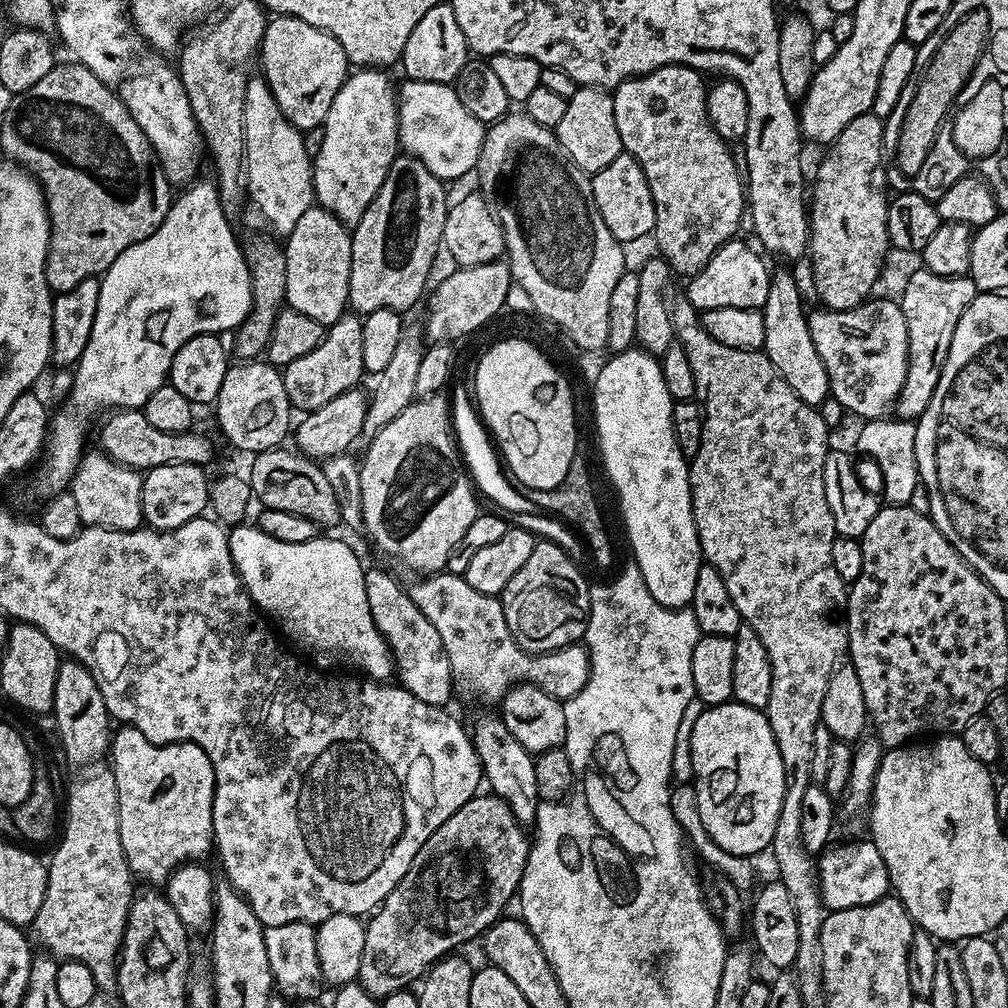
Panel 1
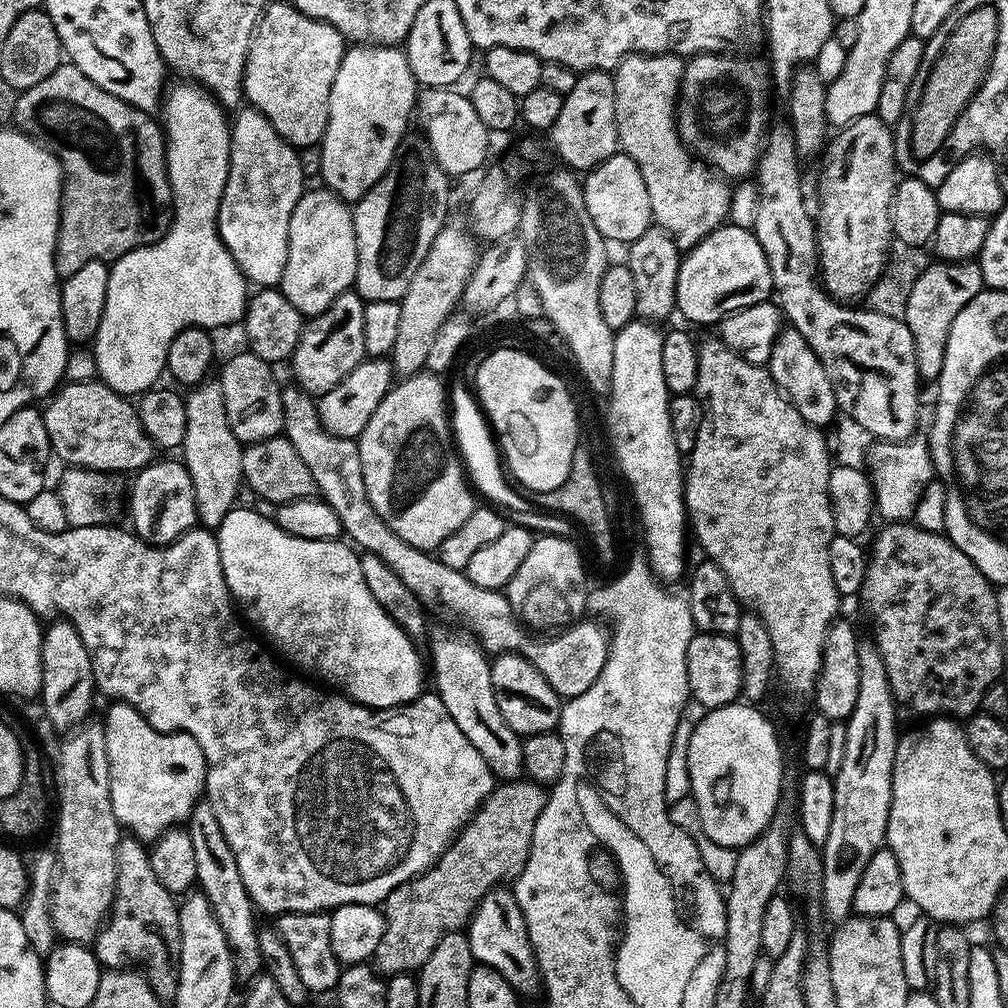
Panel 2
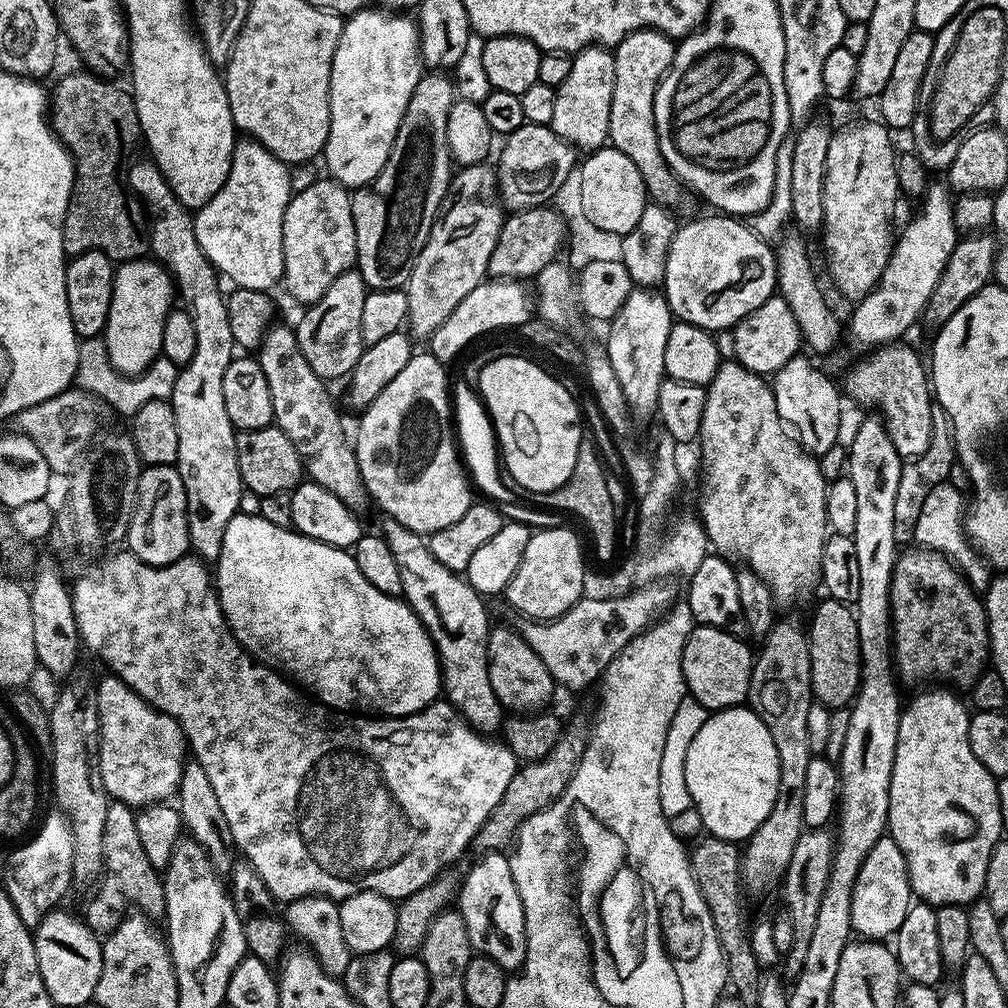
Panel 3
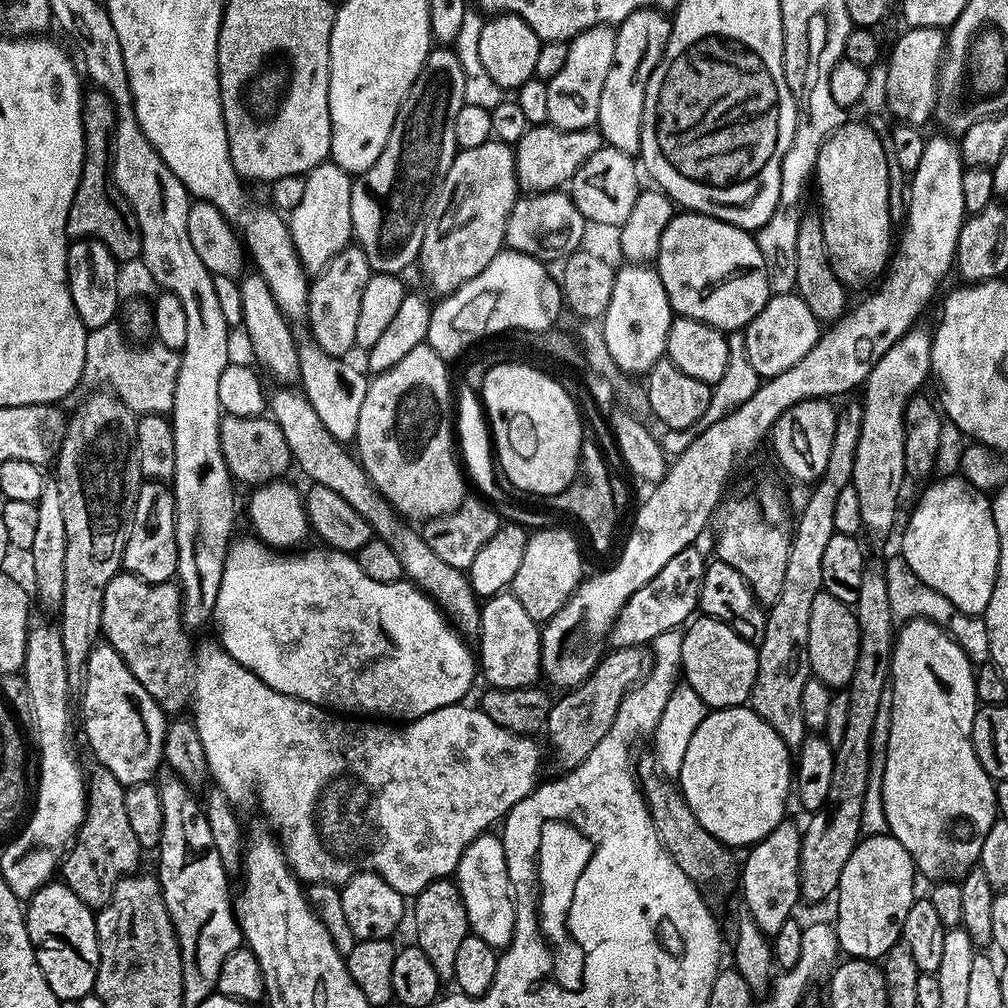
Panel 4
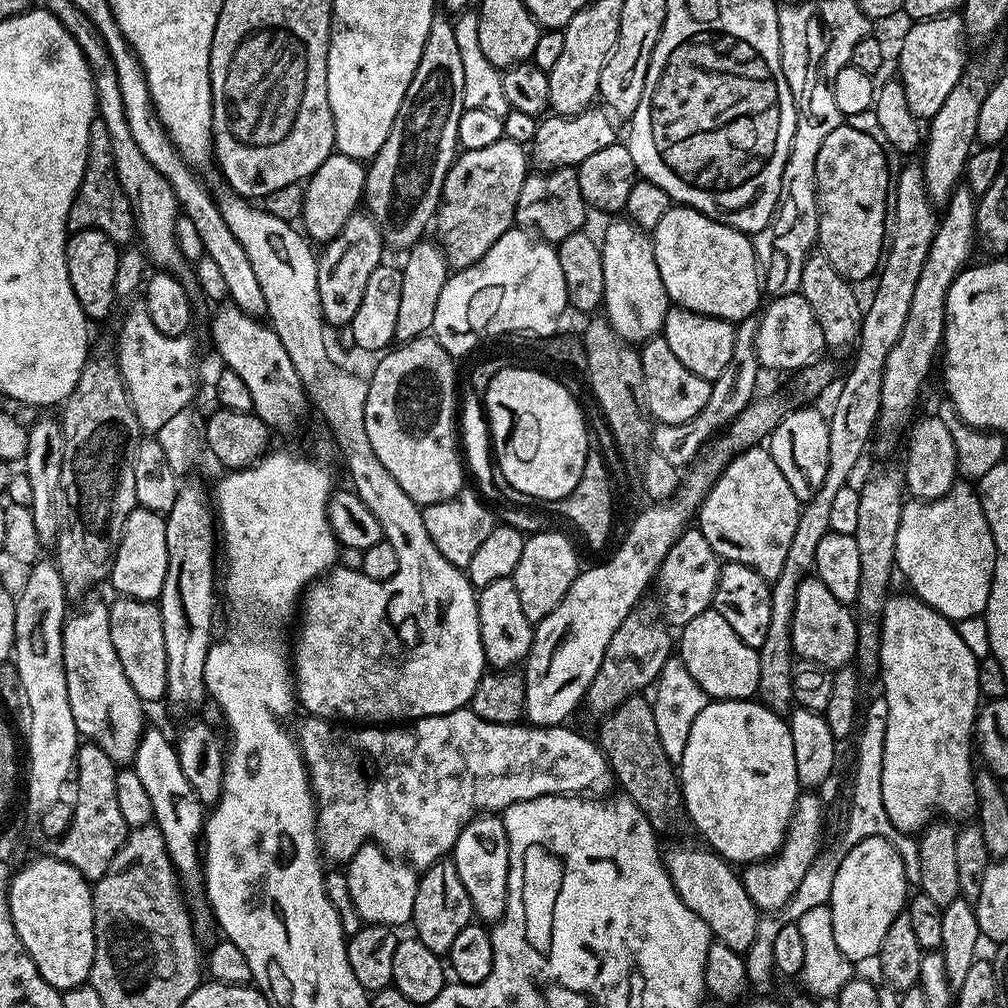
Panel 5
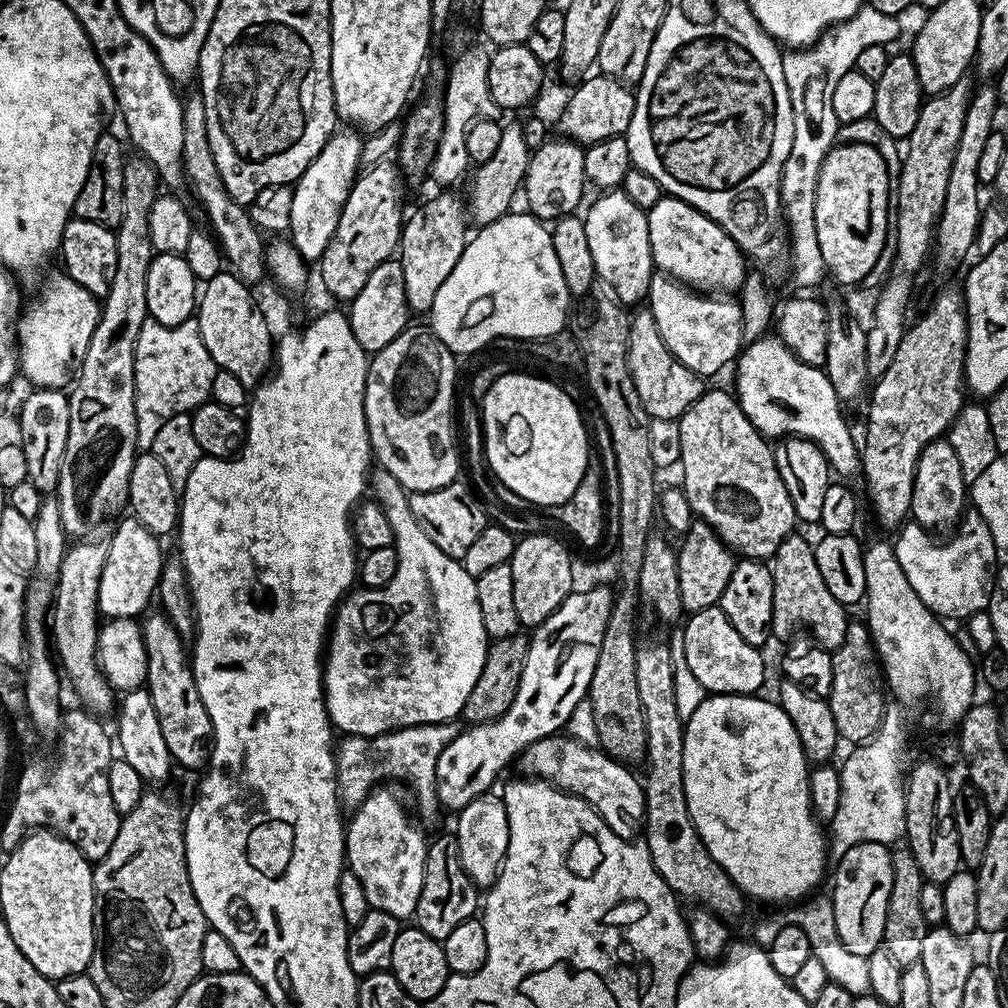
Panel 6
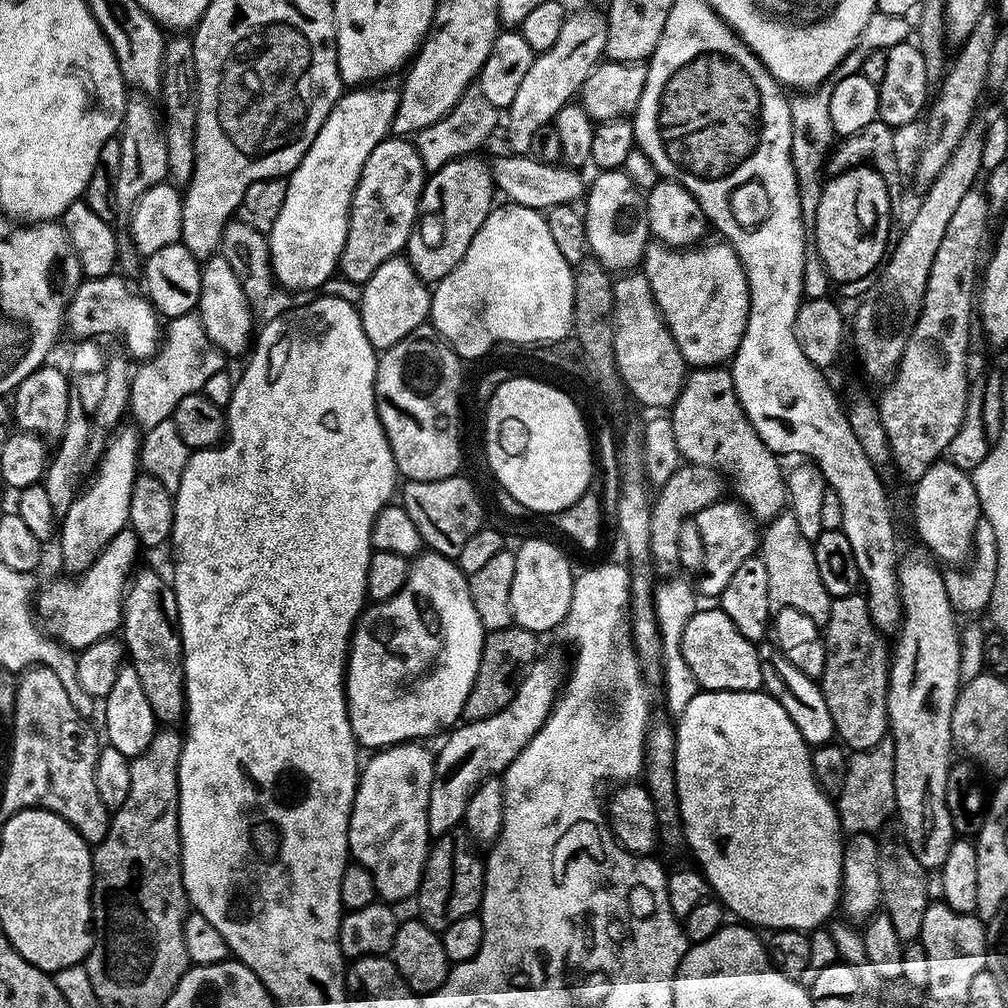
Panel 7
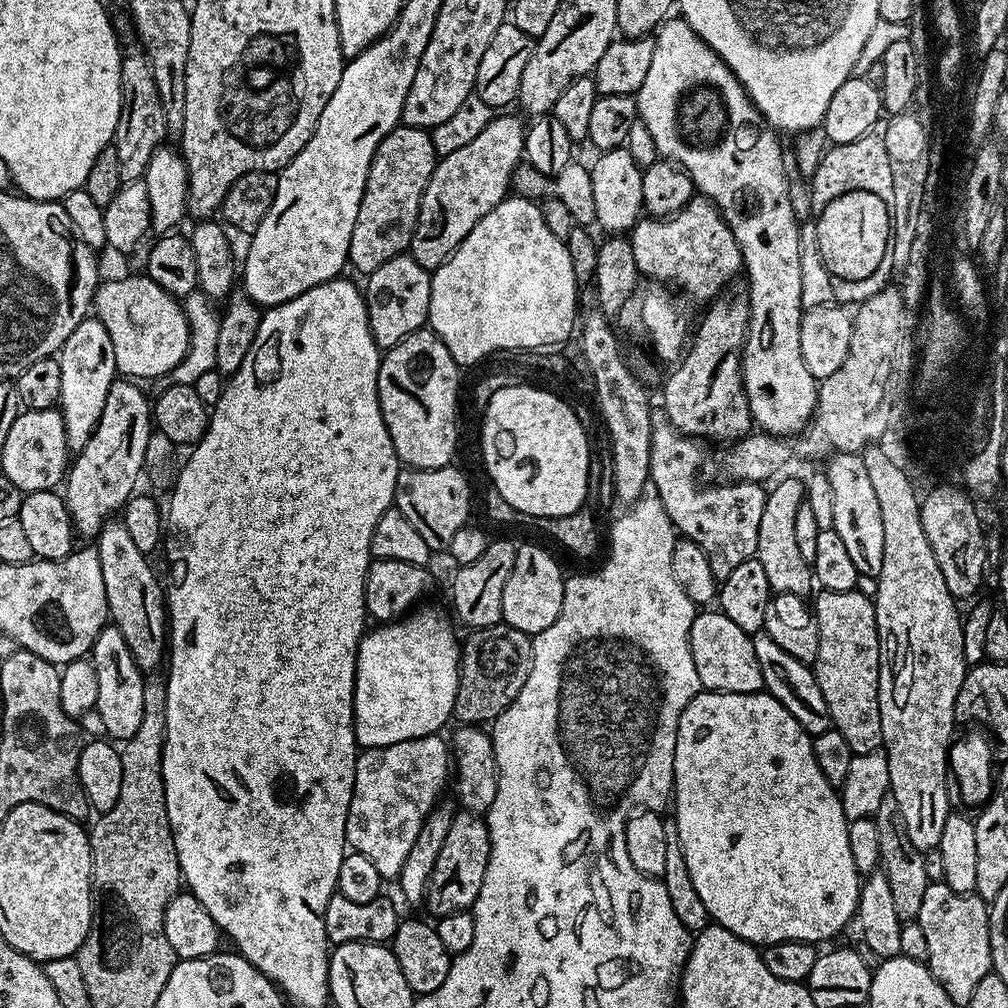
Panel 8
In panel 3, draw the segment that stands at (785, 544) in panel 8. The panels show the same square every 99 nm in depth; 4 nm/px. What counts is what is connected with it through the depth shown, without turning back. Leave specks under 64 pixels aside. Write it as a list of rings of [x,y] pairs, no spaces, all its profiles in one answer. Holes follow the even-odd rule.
[[[824,598],[813,610],[812,625],[807,625],[806,631],[815,703],[829,710],[848,708],[860,688],[860,643],[855,611],[841,600]]]

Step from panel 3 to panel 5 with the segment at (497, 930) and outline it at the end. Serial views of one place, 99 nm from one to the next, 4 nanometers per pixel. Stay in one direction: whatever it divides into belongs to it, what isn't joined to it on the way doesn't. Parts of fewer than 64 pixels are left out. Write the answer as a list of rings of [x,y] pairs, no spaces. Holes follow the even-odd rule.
[[[481,814],[473,818],[464,827],[462,834],[458,834],[458,842],[452,847],[450,858],[458,870],[458,878],[462,878],[462,886],[466,886],[466,894],[470,894],[473,913],[484,922],[500,920],[506,910],[506,898],[508,897],[508,863],[510,862],[508,831],[506,830],[503,819],[496,814]]]

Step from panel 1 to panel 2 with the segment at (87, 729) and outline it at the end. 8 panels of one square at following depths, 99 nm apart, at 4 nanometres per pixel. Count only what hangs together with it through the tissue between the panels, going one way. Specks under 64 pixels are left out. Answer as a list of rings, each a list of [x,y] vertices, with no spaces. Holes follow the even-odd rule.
[[[56,618],[43,629],[42,686],[39,699],[42,701],[50,722],[57,730],[75,729],[85,723],[92,712],[92,699],[98,696],[92,656],[86,650],[78,630],[68,620]]]

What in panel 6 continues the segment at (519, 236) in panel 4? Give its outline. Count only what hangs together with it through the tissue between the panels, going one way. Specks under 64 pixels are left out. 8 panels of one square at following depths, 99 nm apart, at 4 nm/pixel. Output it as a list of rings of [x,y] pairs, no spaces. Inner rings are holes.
[[[552,138],[542,146],[531,149],[522,196],[524,192],[525,198],[528,199],[527,211],[537,220],[555,222],[577,211],[576,207],[584,196],[584,188],[586,189],[584,153],[585,149],[581,145],[567,138]]]

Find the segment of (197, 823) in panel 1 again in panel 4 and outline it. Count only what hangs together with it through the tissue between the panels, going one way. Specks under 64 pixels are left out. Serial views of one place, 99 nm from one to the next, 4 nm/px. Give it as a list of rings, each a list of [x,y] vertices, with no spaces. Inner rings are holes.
[[[100,642],[93,647],[84,667],[84,678],[80,700],[78,696],[78,716],[84,719],[84,736],[88,739],[88,748],[96,755],[95,763],[101,768],[110,770],[114,778],[122,785],[147,784],[161,771],[164,759],[164,735],[169,721],[166,713],[150,694],[146,694],[146,686],[130,674],[124,659],[107,642]]]

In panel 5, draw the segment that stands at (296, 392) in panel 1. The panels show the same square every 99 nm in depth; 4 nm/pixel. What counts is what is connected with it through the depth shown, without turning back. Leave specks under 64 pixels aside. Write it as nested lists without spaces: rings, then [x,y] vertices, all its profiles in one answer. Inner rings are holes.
[[[354,214],[342,226],[342,230],[333,240],[323,245],[324,253],[319,253],[318,266],[318,298],[322,302],[322,314],[329,325],[351,325],[354,314],[358,314],[358,306],[366,291],[370,274],[385,259],[386,241],[380,233],[371,215]]]

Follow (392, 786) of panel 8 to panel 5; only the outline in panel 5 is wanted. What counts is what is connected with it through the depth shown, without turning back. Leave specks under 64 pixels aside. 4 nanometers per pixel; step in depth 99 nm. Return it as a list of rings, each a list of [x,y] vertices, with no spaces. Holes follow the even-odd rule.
[[[369,842],[357,850],[352,860],[347,861],[346,875],[350,882],[350,898],[354,898],[354,910],[358,910],[364,924],[385,924],[387,928],[396,930],[399,929],[399,924],[407,925],[411,921],[414,914],[414,894],[418,879],[417,869],[411,864],[389,856],[381,848]]]

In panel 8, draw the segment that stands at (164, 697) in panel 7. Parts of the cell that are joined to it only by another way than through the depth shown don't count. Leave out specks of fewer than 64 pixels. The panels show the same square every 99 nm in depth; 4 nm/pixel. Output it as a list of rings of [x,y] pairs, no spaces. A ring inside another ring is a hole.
[[[109,519],[94,540],[94,553],[100,560],[102,582],[104,583],[104,598],[107,604],[107,615],[111,623],[126,638],[126,646],[136,660],[136,665],[142,670],[154,670],[160,659],[166,656],[166,588],[158,577],[152,573],[148,565],[149,557],[142,550],[138,550],[132,535],[119,519]]]

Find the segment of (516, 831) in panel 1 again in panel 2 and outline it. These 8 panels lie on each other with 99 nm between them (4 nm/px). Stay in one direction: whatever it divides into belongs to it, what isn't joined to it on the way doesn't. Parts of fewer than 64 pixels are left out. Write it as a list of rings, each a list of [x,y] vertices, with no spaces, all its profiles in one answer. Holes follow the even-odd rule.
[[[521,778],[497,783],[492,793],[480,803],[480,809],[457,832],[451,846],[436,859],[436,863],[419,876],[395,888],[382,901],[384,933],[382,942],[378,942],[378,950],[374,957],[376,971],[388,976],[415,973],[426,962],[426,958],[430,958],[434,946],[438,946],[438,942],[445,934],[467,929],[481,898],[491,888],[507,885],[522,874],[530,854],[536,820],[542,814],[547,801],[548,792],[530,779]]]

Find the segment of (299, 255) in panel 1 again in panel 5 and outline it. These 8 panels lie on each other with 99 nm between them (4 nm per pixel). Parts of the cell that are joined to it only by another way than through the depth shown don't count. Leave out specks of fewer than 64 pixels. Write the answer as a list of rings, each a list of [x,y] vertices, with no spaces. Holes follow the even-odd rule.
[[[333,151],[332,155],[314,170],[314,174],[306,181],[304,191],[304,210],[302,215],[302,228],[309,241],[327,242],[333,240],[346,226],[346,222],[357,211],[356,203],[359,205],[364,199],[364,187],[368,169],[365,161],[355,160],[346,154]]]

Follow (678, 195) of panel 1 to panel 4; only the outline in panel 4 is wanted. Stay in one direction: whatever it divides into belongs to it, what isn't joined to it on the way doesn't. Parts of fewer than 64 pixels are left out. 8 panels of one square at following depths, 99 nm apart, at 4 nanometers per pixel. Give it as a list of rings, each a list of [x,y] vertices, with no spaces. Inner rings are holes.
[[[636,8],[634,14],[627,16],[616,28],[614,62],[602,86],[602,98],[598,102],[598,118],[595,127],[603,136],[607,147],[627,156],[635,157],[640,151],[646,86],[650,82],[650,74],[654,74],[666,50],[671,29],[671,19],[658,8]]]

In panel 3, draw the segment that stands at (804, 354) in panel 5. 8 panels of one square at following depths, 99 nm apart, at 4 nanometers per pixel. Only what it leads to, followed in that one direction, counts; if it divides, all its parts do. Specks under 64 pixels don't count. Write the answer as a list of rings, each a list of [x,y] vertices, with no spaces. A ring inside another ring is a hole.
[[[774,294],[758,310],[746,314],[731,329],[732,352],[737,364],[746,366],[746,370],[757,372],[759,376],[771,377],[779,368],[786,366],[790,358],[798,355],[802,348],[800,327],[794,318],[794,310],[778,294]]]

